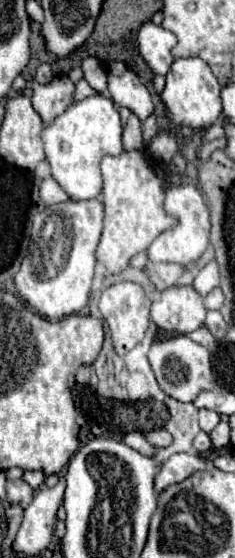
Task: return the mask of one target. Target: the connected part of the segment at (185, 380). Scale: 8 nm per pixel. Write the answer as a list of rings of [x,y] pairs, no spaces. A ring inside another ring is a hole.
[[[186,335],[172,337],[172,339],[166,339],[166,341],[156,341],[150,347],[148,359],[150,359],[150,367],[156,375],[156,381],[158,381],[160,389],[176,401],[188,403],[188,401],[194,401],[200,391],[212,389],[210,351],[206,347],[190,341]]]

